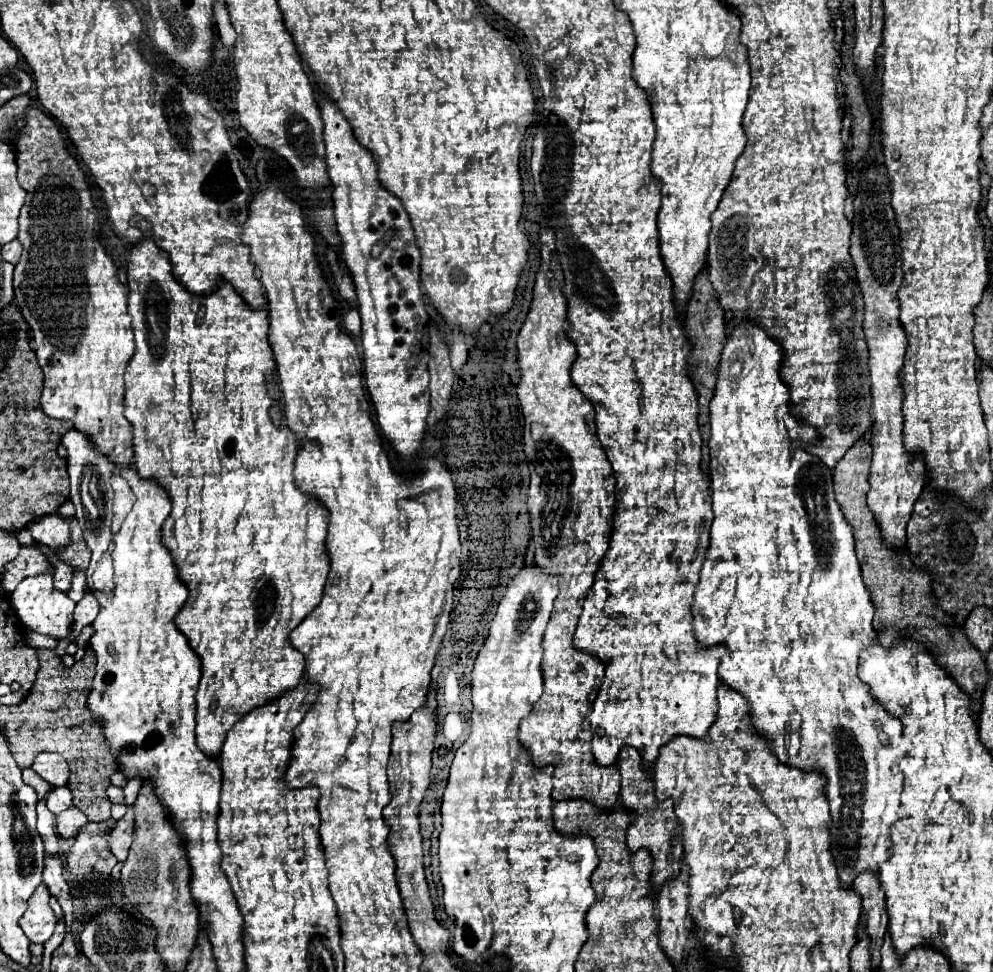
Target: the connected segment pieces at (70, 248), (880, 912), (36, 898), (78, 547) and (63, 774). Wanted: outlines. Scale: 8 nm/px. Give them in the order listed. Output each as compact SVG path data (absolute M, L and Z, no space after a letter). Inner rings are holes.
M38 108L28 110L26 128L12 148L18 160L18 182L28 192L18 218L18 240L24 252L14 270L14 302L32 330L36 358L44 372L42 410L50 418L70 420L74 430L84 432L112 464L130 466L134 436L124 418L124 372L134 354L134 334L126 312L126 286L118 280L118 268L98 240L98 210L92 204L86 176L78 168L78 160L66 152L62 132L52 116Z
M860 874L852 888L862 898L866 934L870 936L870 942L880 948L888 928L888 914L884 910L884 892L880 890L878 882L880 880L876 874Z
M44 884L36 888L36 892L28 900L28 910L20 918L20 928L34 944L44 944L52 934L56 926L56 916L48 904L50 894Z
M66 518L66 520L70 522L70 528L72 528L72 546L60 549L56 554L61 561L71 567L86 571L89 566L91 552L86 548L86 542L82 538L82 530L76 524L76 518Z
M40 752L34 758L32 770L36 770L52 786L64 786L68 782L68 766L66 766L66 760L60 754Z

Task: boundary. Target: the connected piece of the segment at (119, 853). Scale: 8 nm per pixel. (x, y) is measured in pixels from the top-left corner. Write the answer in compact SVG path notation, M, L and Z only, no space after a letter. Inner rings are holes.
M132 806L128 808L128 814L116 822L110 830L110 852L118 858L118 862L124 862L128 856L128 848L132 842Z

